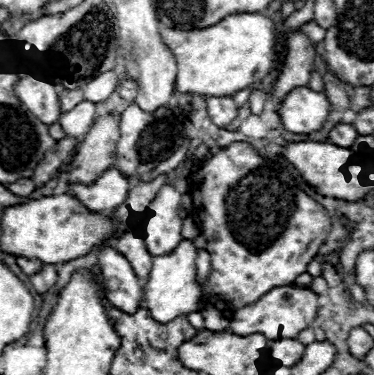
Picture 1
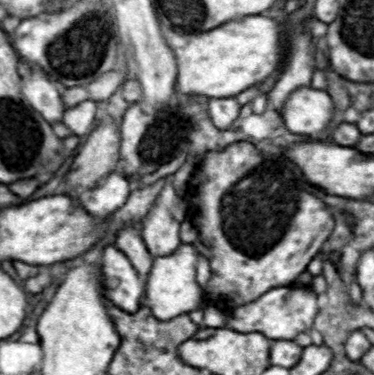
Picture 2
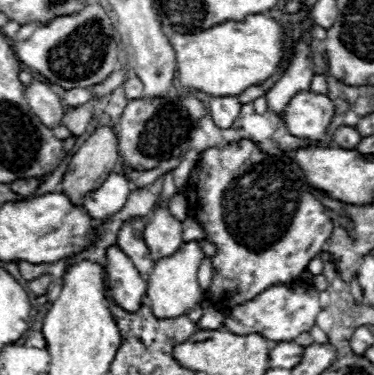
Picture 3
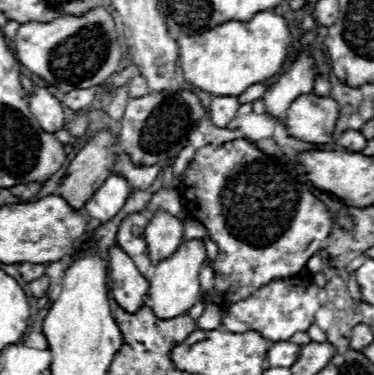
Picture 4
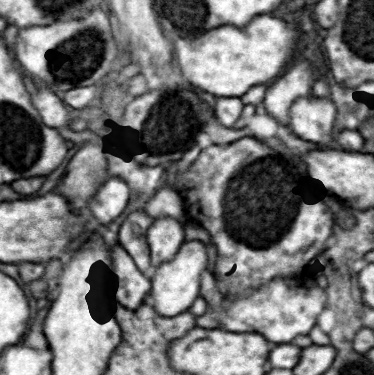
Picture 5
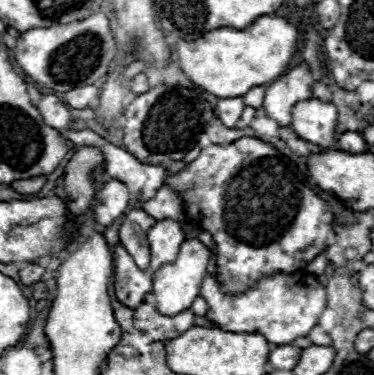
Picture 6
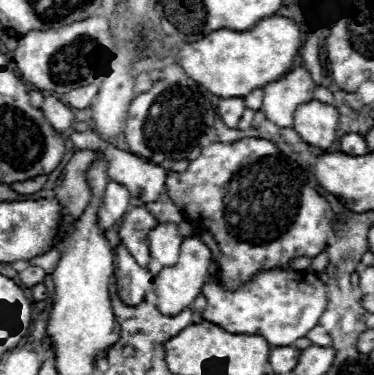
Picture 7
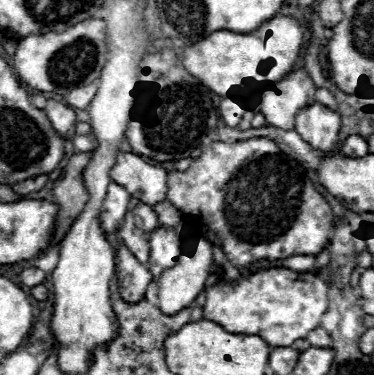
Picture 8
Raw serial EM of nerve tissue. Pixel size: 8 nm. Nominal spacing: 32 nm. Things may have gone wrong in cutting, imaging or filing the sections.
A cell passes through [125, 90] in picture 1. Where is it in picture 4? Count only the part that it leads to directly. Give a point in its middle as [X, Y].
[137, 89]

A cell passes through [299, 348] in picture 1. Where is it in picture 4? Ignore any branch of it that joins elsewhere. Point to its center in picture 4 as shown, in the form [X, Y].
[284, 353]

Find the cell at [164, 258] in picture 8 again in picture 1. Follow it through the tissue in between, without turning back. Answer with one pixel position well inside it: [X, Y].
[162, 228]

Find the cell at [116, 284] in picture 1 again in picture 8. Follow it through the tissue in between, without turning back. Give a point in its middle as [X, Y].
[134, 280]

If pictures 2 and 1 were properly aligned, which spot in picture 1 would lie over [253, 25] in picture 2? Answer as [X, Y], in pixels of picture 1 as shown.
[252, 23]

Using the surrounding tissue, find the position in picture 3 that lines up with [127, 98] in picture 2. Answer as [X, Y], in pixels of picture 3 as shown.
[126, 96]

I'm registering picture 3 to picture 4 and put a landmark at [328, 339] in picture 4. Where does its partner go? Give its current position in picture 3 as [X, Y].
[330, 342]

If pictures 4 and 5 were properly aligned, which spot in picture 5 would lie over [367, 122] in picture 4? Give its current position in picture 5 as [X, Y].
[363, 120]

